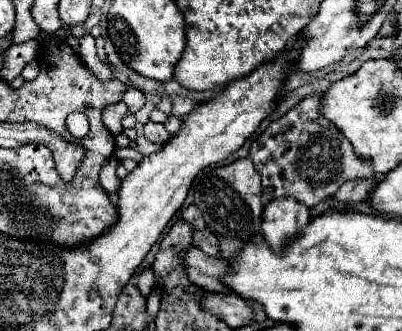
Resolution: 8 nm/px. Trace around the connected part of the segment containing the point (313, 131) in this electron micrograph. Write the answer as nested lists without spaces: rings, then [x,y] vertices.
[[[312,94],[304,98],[296,108],[292,108],[280,120],[272,122],[252,142],[250,158],[262,176],[262,192],[266,200],[294,196],[312,208],[320,200],[334,196],[344,182],[376,176],[370,172],[370,164],[362,164],[358,156],[354,156],[354,150],[350,144],[346,144],[346,140],[342,140],[342,136],[338,136],[334,124],[320,116],[320,96],[322,94]]]

